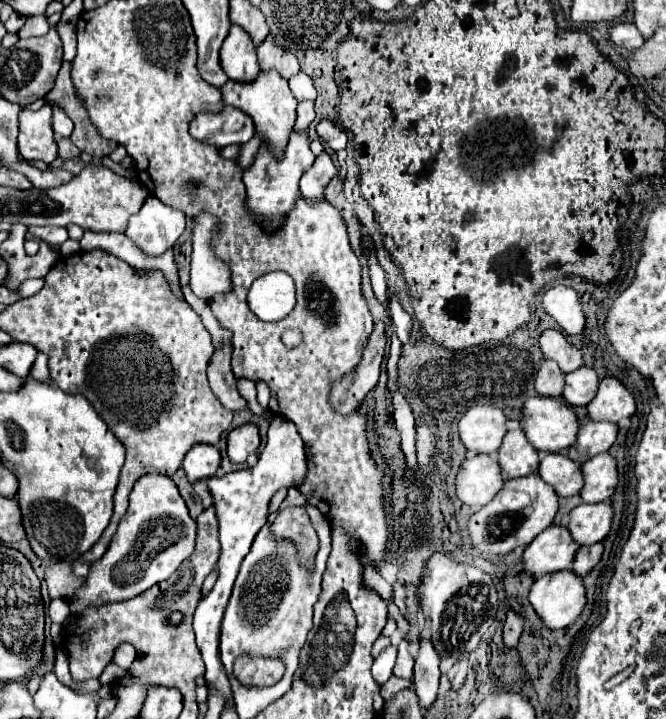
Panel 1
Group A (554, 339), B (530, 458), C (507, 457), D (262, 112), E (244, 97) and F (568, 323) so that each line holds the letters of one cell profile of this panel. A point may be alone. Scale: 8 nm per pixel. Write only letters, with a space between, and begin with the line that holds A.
A
B C
D E
F

